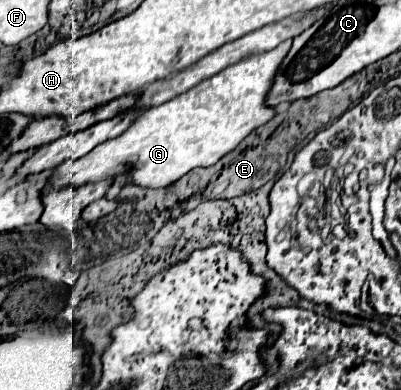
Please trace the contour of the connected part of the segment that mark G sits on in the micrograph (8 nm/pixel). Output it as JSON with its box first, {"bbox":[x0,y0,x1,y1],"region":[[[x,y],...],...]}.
{"bbox":[40,40,292,224],"region":[[[286,40],[286,42],[282,42],[282,46],[276,46],[270,52],[252,54],[252,56],[240,60],[238,64],[224,68],[216,76],[212,76],[212,78],[204,80],[202,84],[190,88],[188,92],[168,100],[166,104],[146,110],[142,114],[142,118],[138,118],[138,122],[134,122],[134,126],[130,126],[130,130],[124,130],[118,138],[102,142],[90,154],[86,154],[74,162],[64,162],[64,164],[56,166],[52,172],[52,186],[64,188],[64,190],[56,192],[52,188],[52,190],[44,192],[46,194],[42,198],[44,214],[42,214],[40,222],[42,224],[62,224],[62,222],[78,220],[80,212],[94,200],[100,200],[106,194],[106,190],[110,188],[102,180],[110,180],[110,184],[114,184],[118,180],[118,176],[126,176],[126,184],[136,184],[142,188],[164,188],[164,186],[174,184],[178,178],[188,174],[192,168],[200,168],[200,166],[206,168],[206,166],[216,164],[224,154],[234,150],[252,130],[266,124],[274,116],[274,108],[266,108],[266,94],[272,86],[278,66],[284,60],[284,56],[288,54],[290,46],[292,46],[292,40]]]}

